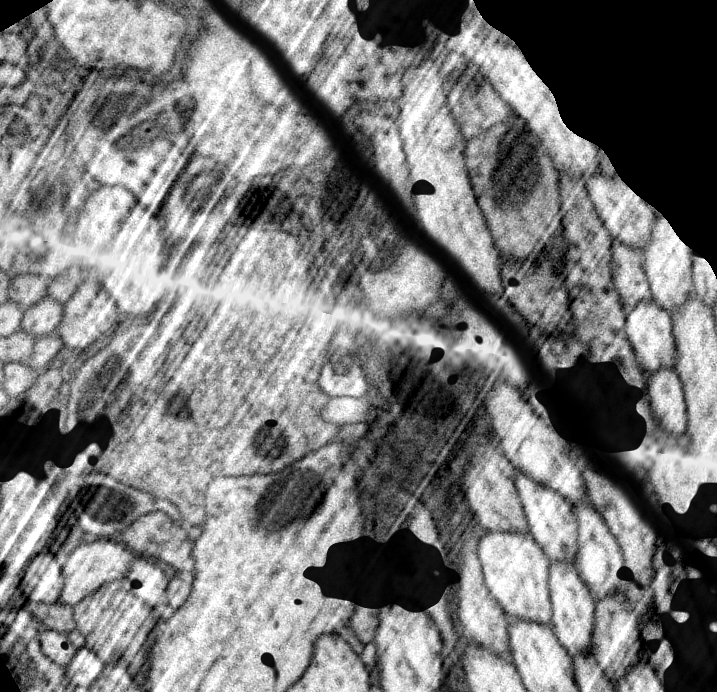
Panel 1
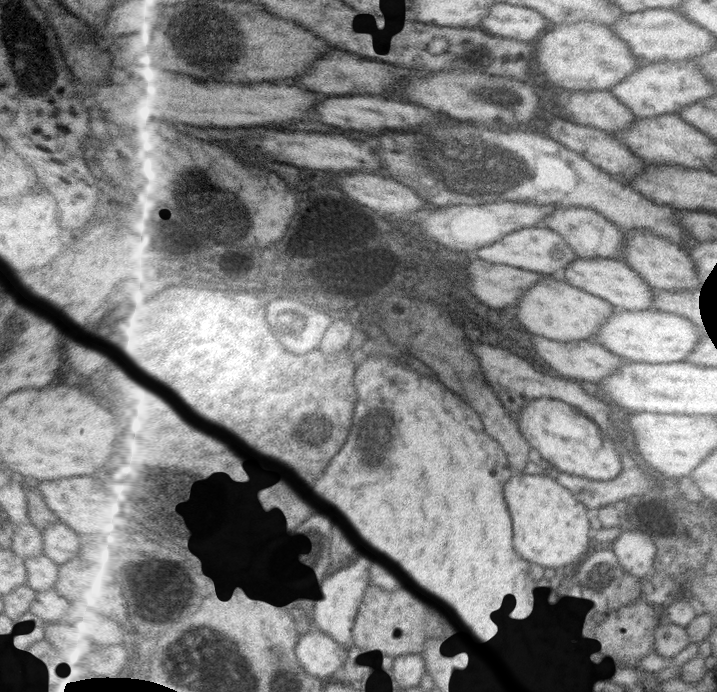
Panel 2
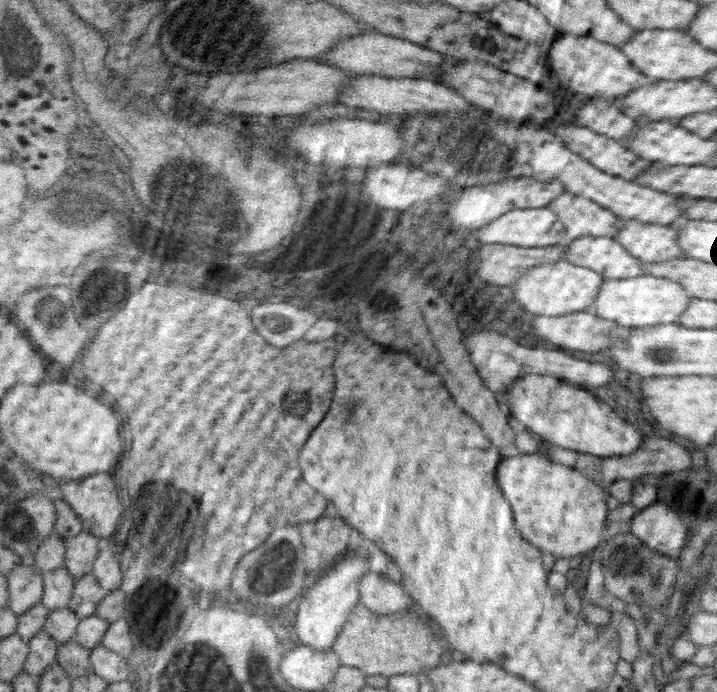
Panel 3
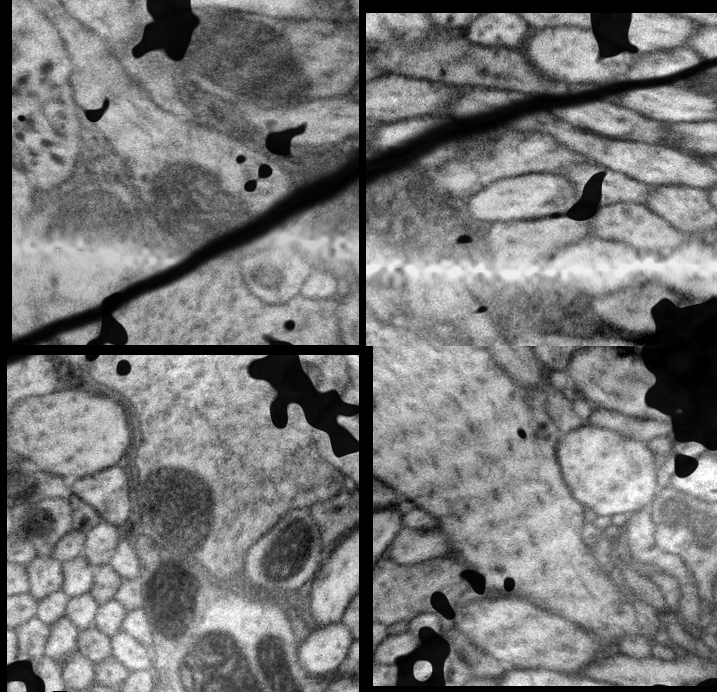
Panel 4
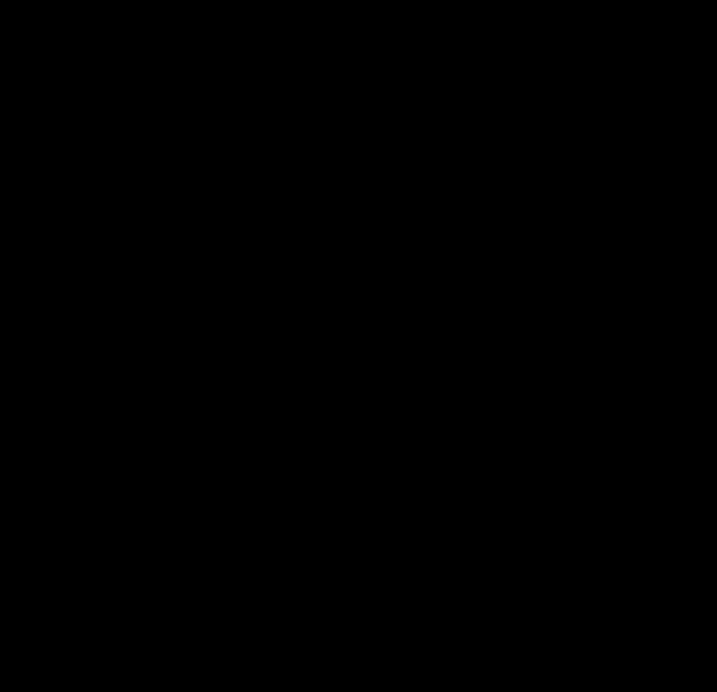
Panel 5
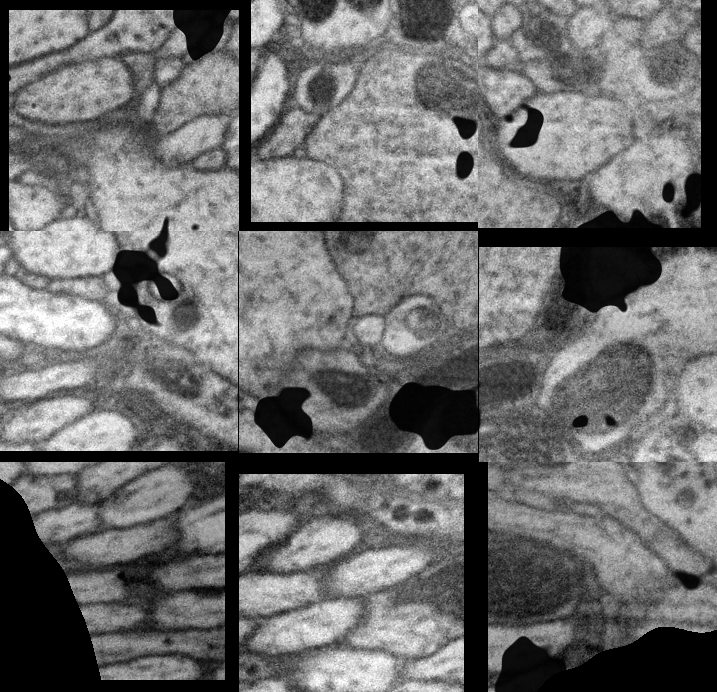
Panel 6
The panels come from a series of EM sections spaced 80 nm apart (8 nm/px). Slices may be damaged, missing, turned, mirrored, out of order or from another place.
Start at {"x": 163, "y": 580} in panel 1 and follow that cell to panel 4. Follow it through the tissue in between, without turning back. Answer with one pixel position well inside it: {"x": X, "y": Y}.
{"x": 415, "y": 545}

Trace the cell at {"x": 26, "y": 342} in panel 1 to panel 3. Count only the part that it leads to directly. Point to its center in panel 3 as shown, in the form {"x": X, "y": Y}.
{"x": 88, "y": 594}

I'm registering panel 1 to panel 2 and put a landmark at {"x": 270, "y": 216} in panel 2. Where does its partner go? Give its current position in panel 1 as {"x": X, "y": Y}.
{"x": 408, "y": 288}

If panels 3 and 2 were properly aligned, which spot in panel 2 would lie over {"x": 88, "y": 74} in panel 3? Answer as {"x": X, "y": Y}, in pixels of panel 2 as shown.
{"x": 102, "y": 91}

